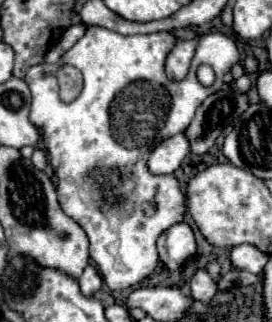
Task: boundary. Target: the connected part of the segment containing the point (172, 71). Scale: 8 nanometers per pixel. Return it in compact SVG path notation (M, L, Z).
M182 39L176 43L176 47L170 51L168 59L166 59L166 75L172 81L182 81L188 75L190 69L190 61L194 57L196 51L196 43L198 39Z

